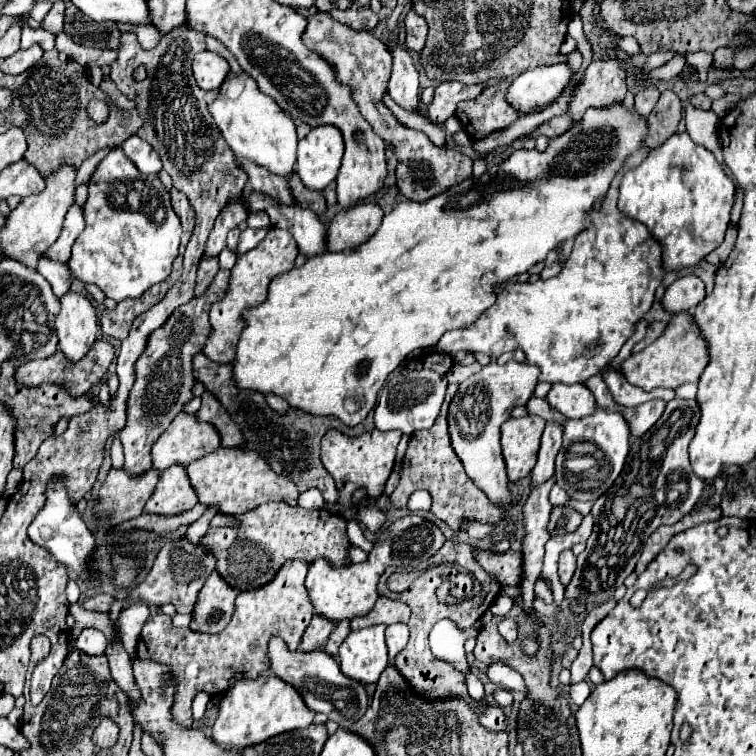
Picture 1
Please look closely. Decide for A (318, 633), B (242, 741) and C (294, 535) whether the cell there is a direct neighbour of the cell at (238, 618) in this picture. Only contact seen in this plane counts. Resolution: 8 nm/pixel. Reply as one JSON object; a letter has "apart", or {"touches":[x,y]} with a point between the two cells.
{"A":{"touches":[303,632]},"B":{"touches":[229,689]},"C":{"touches":[275,575]}}

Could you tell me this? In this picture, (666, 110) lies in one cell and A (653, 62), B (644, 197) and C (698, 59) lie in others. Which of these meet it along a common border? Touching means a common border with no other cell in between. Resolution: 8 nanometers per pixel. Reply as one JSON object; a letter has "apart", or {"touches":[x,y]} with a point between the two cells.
{"A":"apart","B":{"touches":[665,141]},"C":"apart"}

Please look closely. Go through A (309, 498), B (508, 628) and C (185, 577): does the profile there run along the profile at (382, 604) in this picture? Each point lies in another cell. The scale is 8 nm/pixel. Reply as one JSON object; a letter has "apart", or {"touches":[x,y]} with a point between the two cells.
{"A":"apart","B":"apart","C":"apart"}

